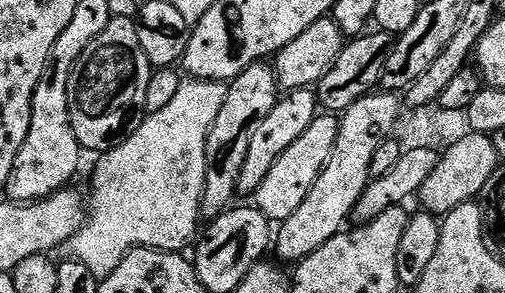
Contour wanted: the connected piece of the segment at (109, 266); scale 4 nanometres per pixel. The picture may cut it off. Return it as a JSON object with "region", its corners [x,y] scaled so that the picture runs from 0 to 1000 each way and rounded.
{"region":[[[376,266],[372,276],[360,280],[354,317],[347,317],[345,338],[327,369],[289,389],[287,406],[275,427],[275,440],[267,440],[267,454],[255,461],[236,498],[206,519],[194,539],[200,546],[194,549],[192,587],[184,597],[184,669],[178,662],[172,679],[168,765],[137,816],[133,833],[135,881],[152,884],[164,904],[172,904],[172,918],[180,918],[180,932],[188,932],[194,942],[202,932],[218,939],[228,932],[236,891],[244,891],[244,877],[253,857],[265,857],[271,843],[311,843],[317,857],[358,863],[368,853],[364,843],[374,826],[380,833],[392,812],[394,775],[390,788],[390,758],[400,758],[402,747],[398,689],[402,686],[402,631],[408,628],[410,468],[414,464],[418,427],[426,427],[426,399],[434,399],[434,372],[442,372],[448,307],[448,287],[438,276]]]}

